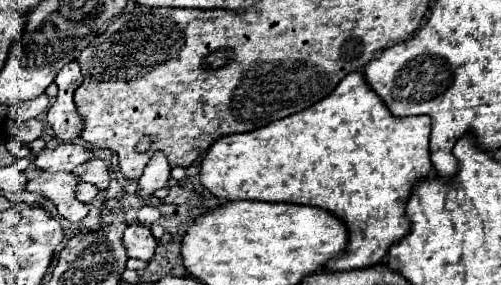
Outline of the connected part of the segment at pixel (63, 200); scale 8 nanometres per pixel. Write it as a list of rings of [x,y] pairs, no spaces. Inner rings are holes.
[[[37,172],[37,176],[29,180],[27,190],[43,194],[57,206],[61,218],[79,224],[87,216],[89,206],[75,198],[77,184],[79,178],[73,172]]]

